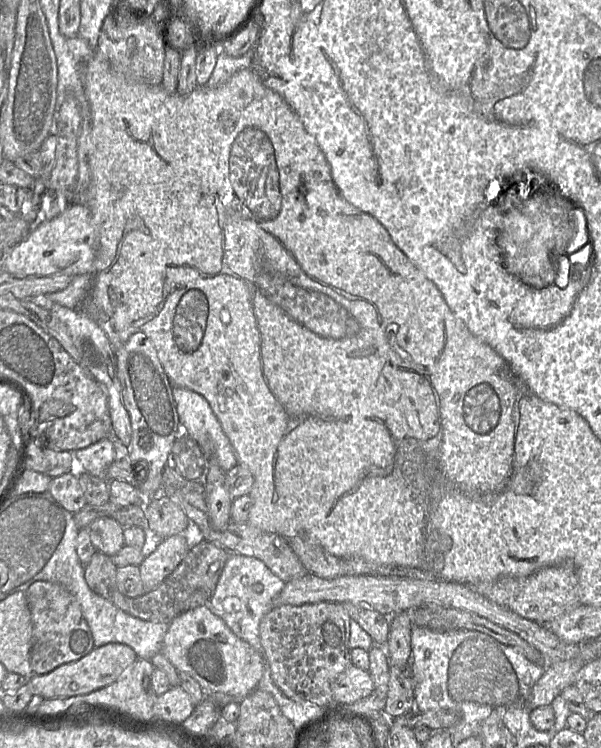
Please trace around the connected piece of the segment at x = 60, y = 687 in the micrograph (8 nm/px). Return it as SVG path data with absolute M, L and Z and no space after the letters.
M108 643L94 649L79 660L62 664L44 675L34 675L27 680L33 695L44 699L67 698L88 694L115 682L122 673L138 659L135 651L128 645Z

